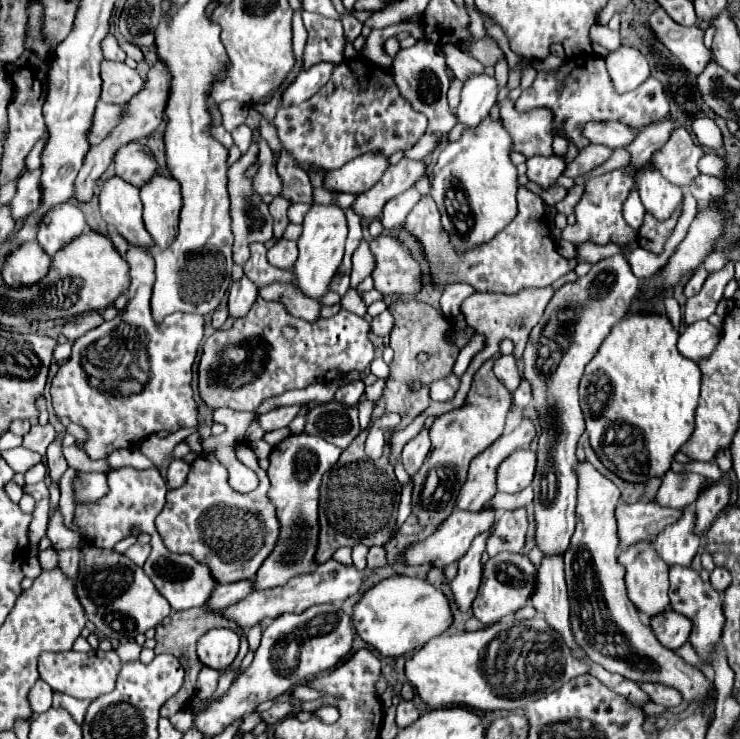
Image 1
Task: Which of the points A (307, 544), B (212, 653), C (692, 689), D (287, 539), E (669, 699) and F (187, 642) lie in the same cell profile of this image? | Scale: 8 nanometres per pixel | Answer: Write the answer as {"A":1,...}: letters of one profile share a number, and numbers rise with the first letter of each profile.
{"A":1,"B":2,"C":3,"D":1,"E":4,"F":5}

